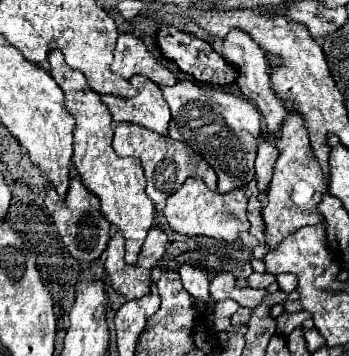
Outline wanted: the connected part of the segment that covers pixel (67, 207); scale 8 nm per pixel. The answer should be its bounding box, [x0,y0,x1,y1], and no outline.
[45,174,111,260]

